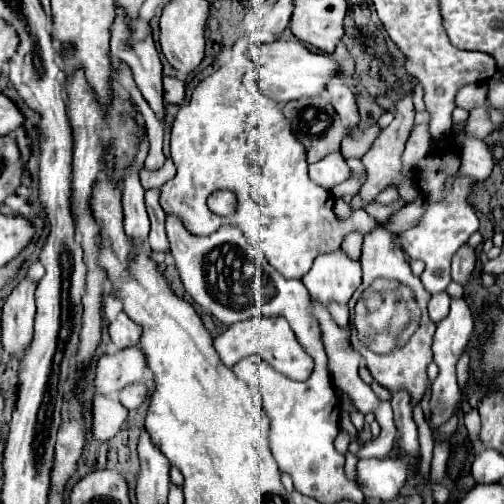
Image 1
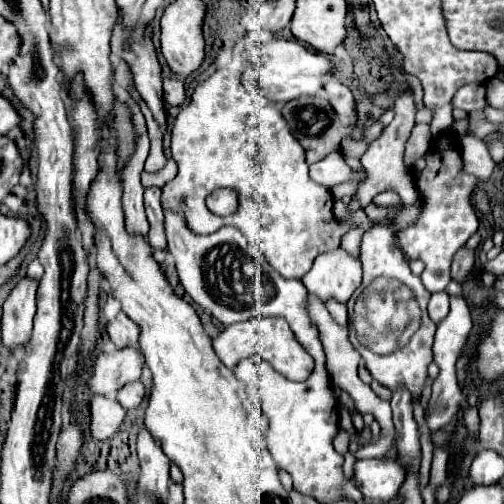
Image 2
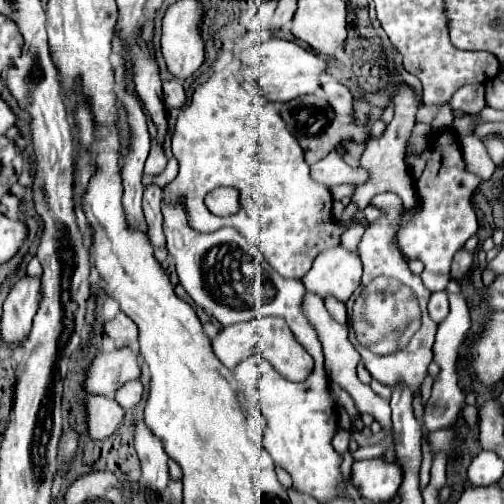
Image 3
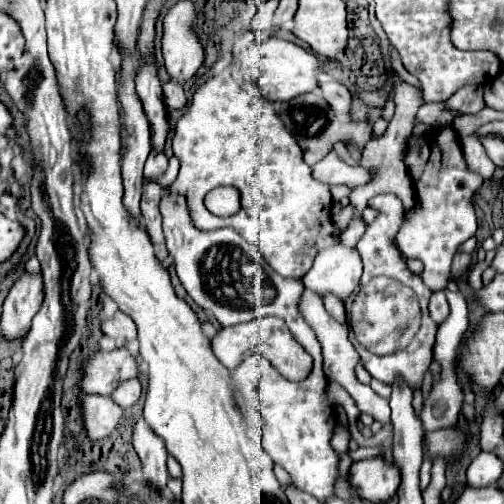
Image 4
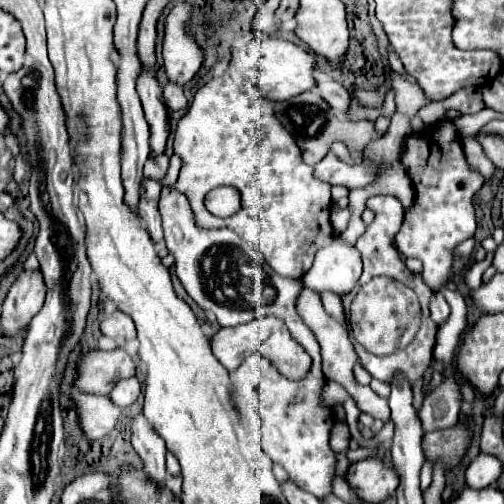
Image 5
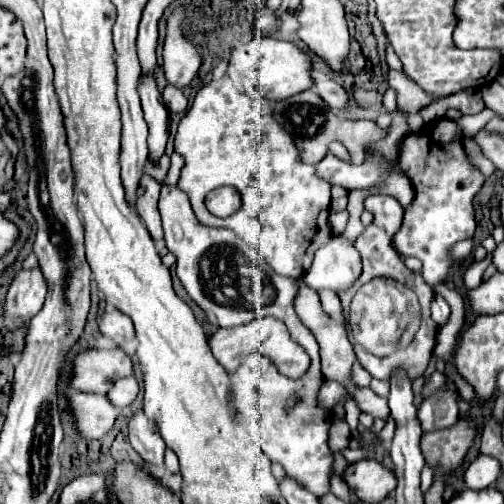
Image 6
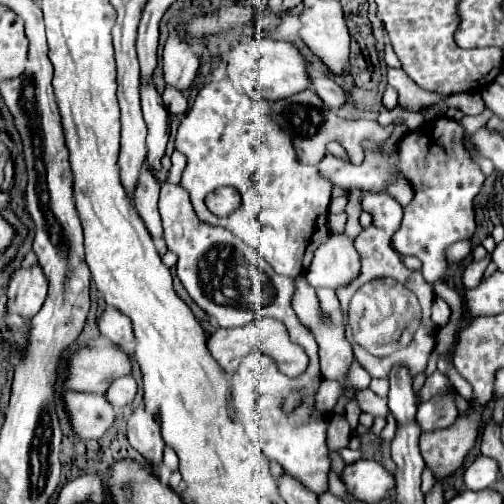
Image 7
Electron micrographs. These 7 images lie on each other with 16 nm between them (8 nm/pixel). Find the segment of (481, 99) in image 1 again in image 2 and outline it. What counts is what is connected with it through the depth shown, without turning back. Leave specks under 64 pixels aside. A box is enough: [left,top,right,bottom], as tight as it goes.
[452,84,486,114]

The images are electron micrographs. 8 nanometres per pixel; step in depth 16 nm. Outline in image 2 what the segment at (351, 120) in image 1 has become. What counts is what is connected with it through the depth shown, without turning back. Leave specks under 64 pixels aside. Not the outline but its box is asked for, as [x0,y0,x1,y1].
[324,80,356,124]

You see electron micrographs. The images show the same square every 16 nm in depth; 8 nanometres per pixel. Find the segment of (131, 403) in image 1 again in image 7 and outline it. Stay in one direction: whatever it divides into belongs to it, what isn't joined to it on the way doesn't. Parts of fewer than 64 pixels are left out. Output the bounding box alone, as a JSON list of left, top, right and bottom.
[104,376,136,408]

